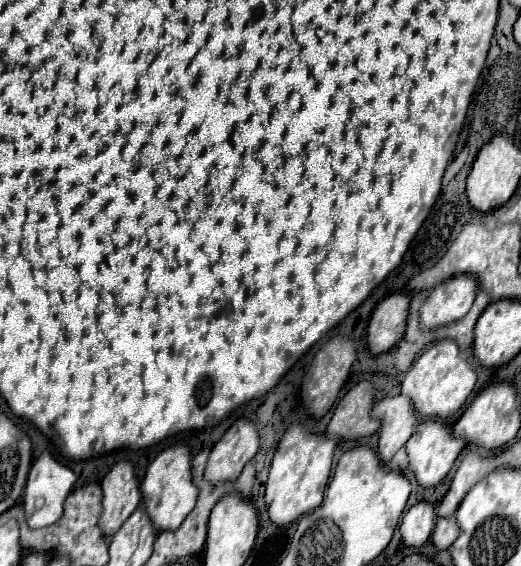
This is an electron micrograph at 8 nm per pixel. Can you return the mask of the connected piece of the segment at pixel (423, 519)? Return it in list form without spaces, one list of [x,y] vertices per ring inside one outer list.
[[[426,501],[414,505],[406,515],[404,521],[400,525],[400,533],[402,533],[402,541],[406,547],[420,547],[428,541],[432,529],[434,529],[434,521],[436,521],[436,513],[434,507]]]

